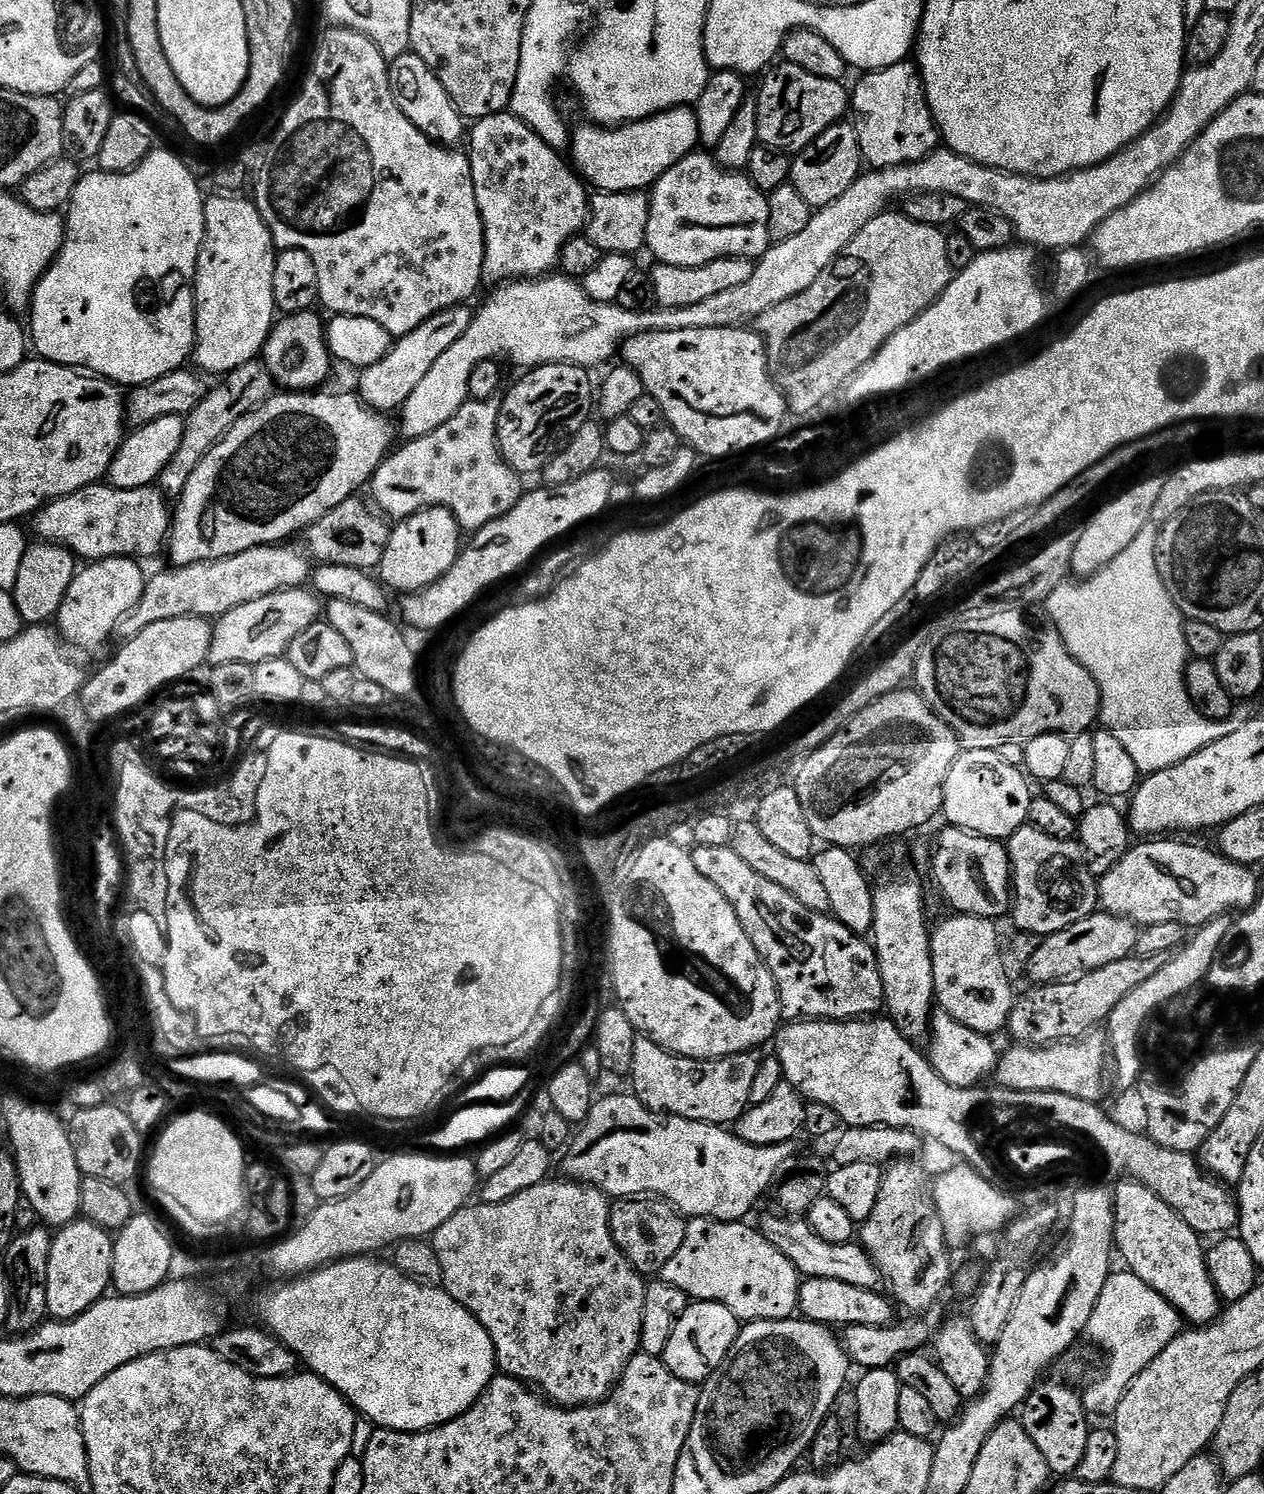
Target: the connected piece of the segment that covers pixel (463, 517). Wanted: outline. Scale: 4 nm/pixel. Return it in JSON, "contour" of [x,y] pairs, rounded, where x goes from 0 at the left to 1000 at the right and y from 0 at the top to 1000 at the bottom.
{"contour":[[[395,267],[370,268],[355,281],[350,282],[347,288],[332,292],[330,295],[317,297],[317,300],[316,298],[294,318],[293,327],[294,327],[294,334],[296,337],[297,334],[297,339],[301,339],[300,342],[305,346],[311,345],[311,349],[313,349],[332,343],[335,340],[352,340],[356,341],[356,344],[359,344],[365,354],[370,357],[376,357],[388,349],[400,345],[411,335],[413,319],[400,309],[396,303],[392,296],[395,276]]]}

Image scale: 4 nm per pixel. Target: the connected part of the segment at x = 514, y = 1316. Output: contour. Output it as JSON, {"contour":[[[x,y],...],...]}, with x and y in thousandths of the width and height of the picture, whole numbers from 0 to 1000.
{"contour":[[[434,788],[426,794],[419,794],[419,797],[413,797],[413,799],[403,802],[403,805],[371,805],[363,809],[356,815],[353,815],[350,821],[347,821],[347,823],[340,828],[340,832],[343,839],[347,839],[347,845],[350,847],[351,864],[356,866],[356,869],[359,869],[359,871],[372,877],[372,880],[375,880],[375,882],[381,885],[384,893],[388,893],[388,898],[391,898],[392,904],[393,916],[400,921],[405,921],[407,924],[423,928],[436,939],[444,942],[464,942],[466,940],[473,940],[481,936],[484,930],[494,920],[494,915],[507,904],[508,874],[511,871],[511,857],[502,850],[495,839],[492,839],[492,837],[489,837],[486,831],[483,823],[484,806],[482,801],[467,793],[456,793],[449,788],[442,789]]]}

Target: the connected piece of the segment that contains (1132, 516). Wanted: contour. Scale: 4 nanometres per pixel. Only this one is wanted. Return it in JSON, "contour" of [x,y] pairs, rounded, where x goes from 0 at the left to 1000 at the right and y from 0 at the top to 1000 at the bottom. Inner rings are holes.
{"contour":[[[920,318],[915,319],[912,321],[905,321],[903,324],[891,327],[884,335],[878,335],[874,340],[869,341],[862,347],[861,351],[851,359],[848,371],[847,382],[854,385],[852,386],[860,387],[872,382],[876,378],[881,376],[881,373],[884,373],[884,371],[888,371],[888,368],[891,368],[891,365],[894,365],[894,363],[897,363],[897,360],[900,360],[903,352],[911,348],[913,336],[916,336],[916,331],[919,331],[921,323]]]}

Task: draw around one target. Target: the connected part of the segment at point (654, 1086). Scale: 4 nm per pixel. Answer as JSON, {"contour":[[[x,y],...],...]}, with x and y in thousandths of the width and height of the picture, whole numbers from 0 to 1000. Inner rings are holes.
{"contour":[[[506,692],[502,697],[499,730],[517,745],[579,754],[595,739],[593,730],[597,728],[597,722],[602,711],[602,707],[598,706],[597,703],[594,703],[572,707],[570,710],[547,710],[528,704],[513,693]]]}

